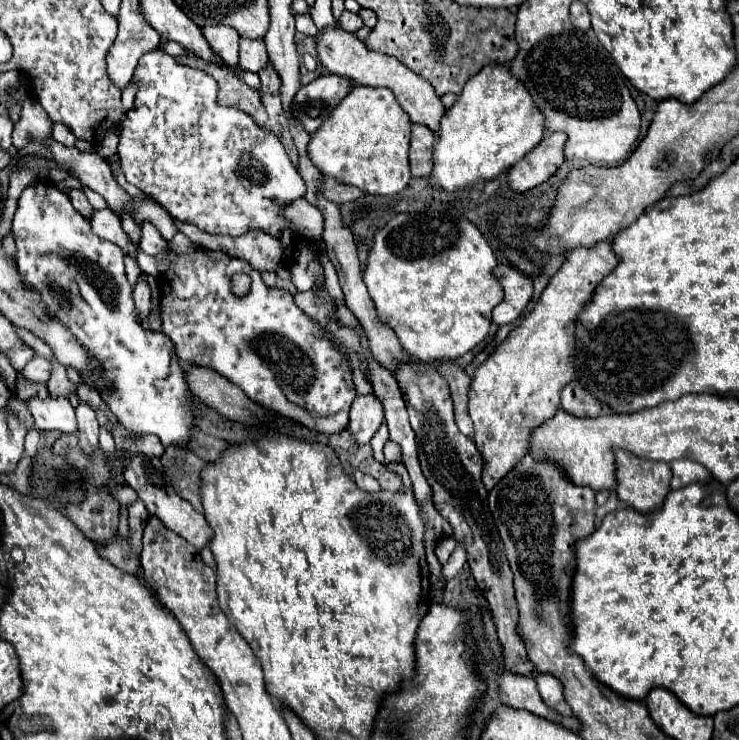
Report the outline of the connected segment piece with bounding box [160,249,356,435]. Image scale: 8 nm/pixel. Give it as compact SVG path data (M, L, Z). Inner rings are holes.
M198 249L190 255L178 255L174 273L170 273L164 281L164 293L160 301L162 333L174 343L180 361L218 371L222 377L238 385L252 401L312 431L332 435L342 433L348 427L348 411L356 397L350 361L326 337L324 329L302 309L298 309L292 293L266 287L260 279L260 273L246 261L208 249ZM238 271L252 277L252 289L246 297L236 297L230 289L230 279Z

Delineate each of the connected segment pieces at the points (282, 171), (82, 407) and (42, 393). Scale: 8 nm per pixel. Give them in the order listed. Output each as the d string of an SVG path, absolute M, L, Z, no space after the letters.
M162 49L146 53L134 71L134 77L138 81L138 89L144 89L144 95L140 91L140 95L134 99L134 107L126 113L118 143L120 165L128 183L136 185L140 191L158 201L172 217L192 223L206 233L238 237L252 229L260 229L272 237L278 237L284 247L282 263L288 267L292 283L298 287L298 291L310 291L324 285L324 269L318 255L308 245L308 239L296 235L288 217L284 215L286 205L304 197L306 185L290 163L278 137L260 129L246 113L234 107L220 107L216 103L216 81L204 71L180 65Z
M80 403L76 407L76 419L78 419L78 439L80 439L80 447L88 453L88 451L96 451L98 449L98 419L96 419L96 411L88 405L88 403Z
M16 371L16 395L26 401L30 397L48 397L46 383L36 383L36 381L26 381L22 377L22 371Z

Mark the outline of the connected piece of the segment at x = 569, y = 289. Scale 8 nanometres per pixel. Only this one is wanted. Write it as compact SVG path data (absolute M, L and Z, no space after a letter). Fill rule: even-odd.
M602 241L594 247L574 247L566 253L564 265L548 281L534 309L526 319L510 331L510 335L496 347L496 351L476 369L470 387L470 417L474 421L474 441L484 459L482 481L486 489L492 489L528 451L530 433L534 427L542 425L560 407L560 389L574 379L574 329L578 315L584 305L592 299L598 283L618 265L618 255L612 253L612 241Z

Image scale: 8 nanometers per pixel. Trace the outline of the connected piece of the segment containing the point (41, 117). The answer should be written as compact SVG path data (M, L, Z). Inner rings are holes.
M26 99L22 103L22 119L14 125L12 143L16 149L24 149L32 139L42 141L52 135L52 121L46 111L34 99Z

